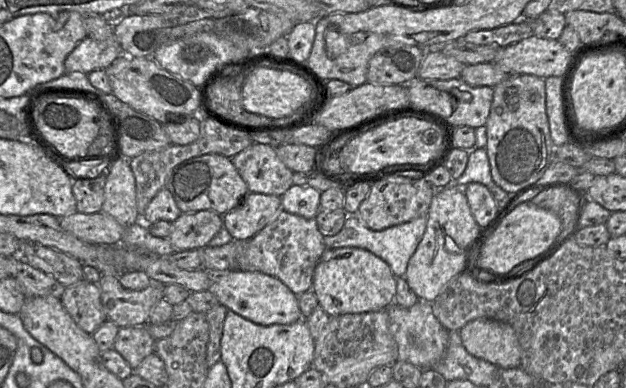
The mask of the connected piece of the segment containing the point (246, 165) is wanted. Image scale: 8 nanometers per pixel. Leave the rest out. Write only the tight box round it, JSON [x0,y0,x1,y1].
[231,143,293,197]

